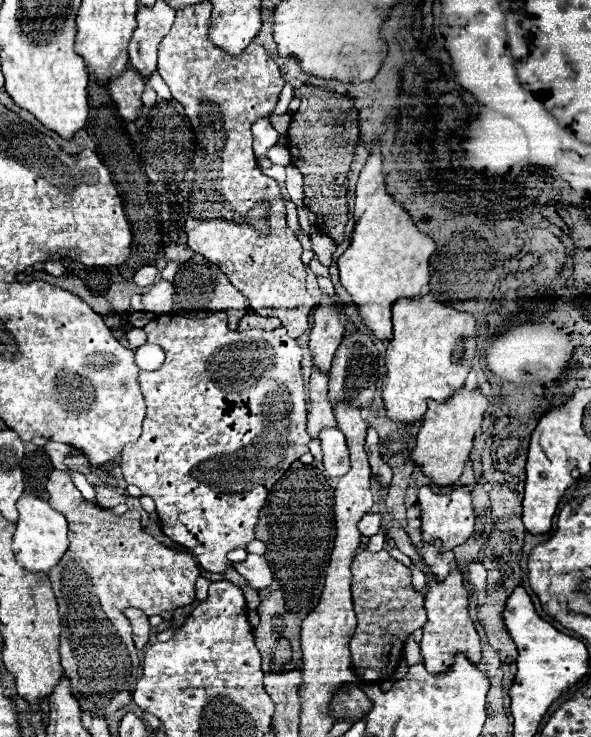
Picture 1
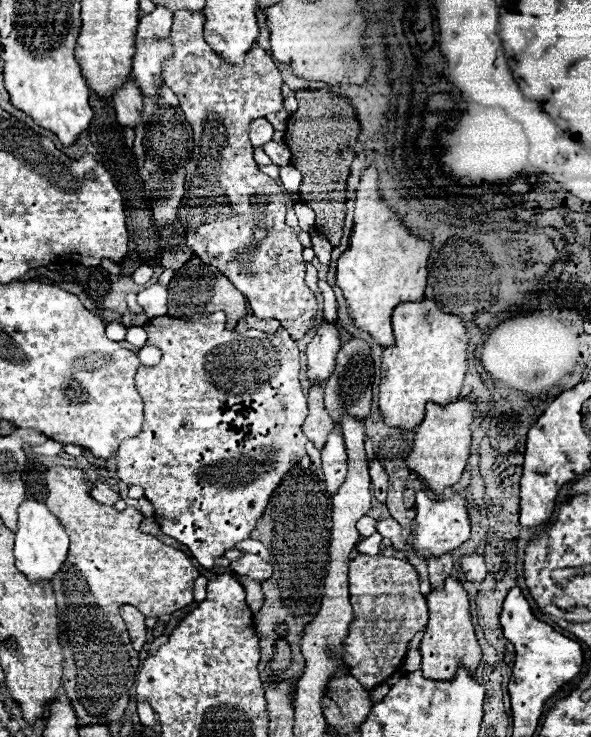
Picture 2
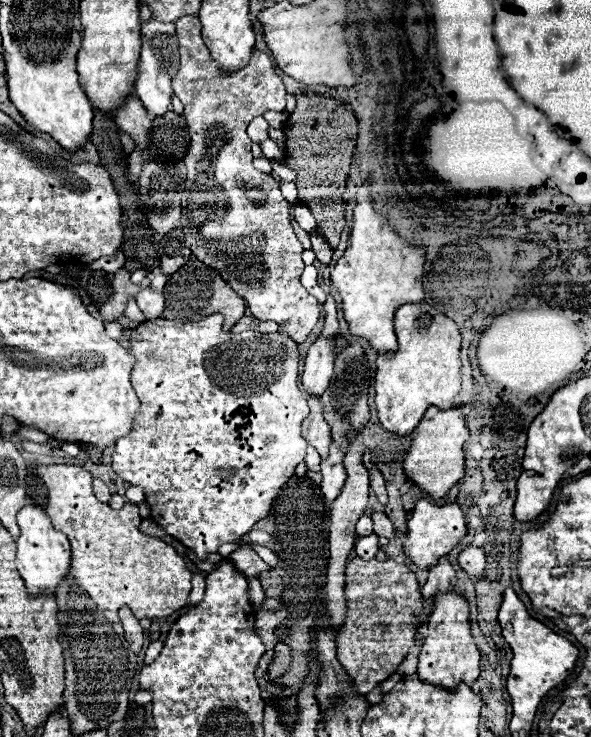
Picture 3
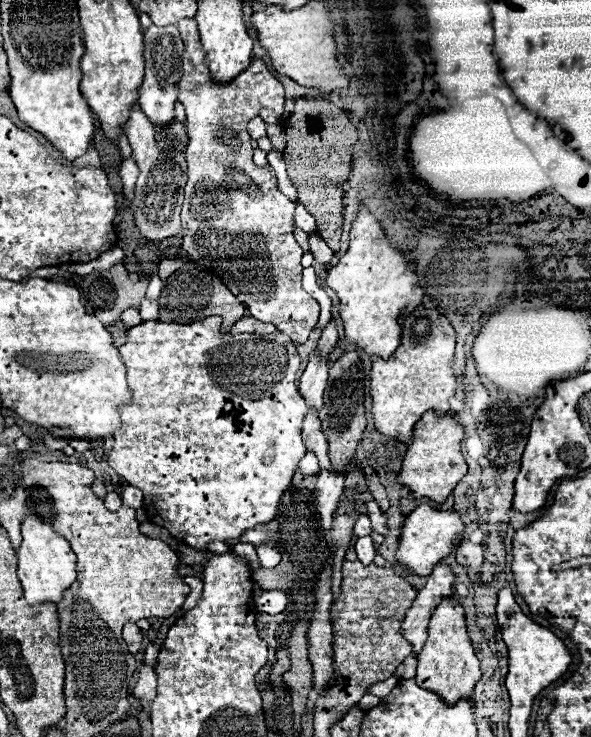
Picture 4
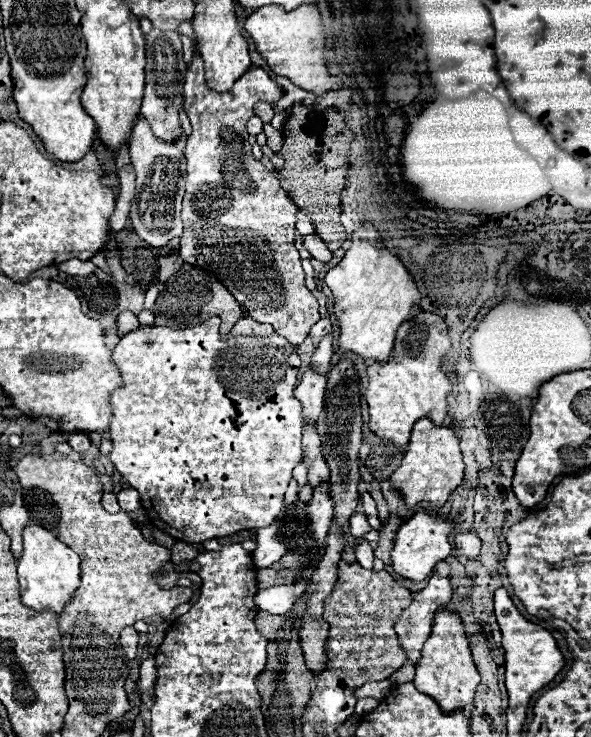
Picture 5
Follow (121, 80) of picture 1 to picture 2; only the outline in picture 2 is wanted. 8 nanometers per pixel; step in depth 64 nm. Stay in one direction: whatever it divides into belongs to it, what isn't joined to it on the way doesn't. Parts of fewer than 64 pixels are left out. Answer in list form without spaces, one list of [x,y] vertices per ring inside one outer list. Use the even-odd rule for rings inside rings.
[[[130,78],[126,82],[126,88],[120,88],[114,98],[114,110],[116,110],[116,120],[126,126],[126,128],[136,128],[142,120],[142,96],[140,96],[140,88],[136,88],[134,80]]]

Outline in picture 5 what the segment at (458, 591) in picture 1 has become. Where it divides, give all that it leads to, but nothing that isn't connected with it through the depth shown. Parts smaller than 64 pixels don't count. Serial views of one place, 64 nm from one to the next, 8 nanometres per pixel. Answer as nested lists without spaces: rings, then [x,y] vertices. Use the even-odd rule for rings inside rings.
[[[440,610],[432,624],[432,634],[422,648],[422,660],[416,666],[414,684],[420,692],[432,696],[442,712],[456,712],[474,702],[476,686],[480,684],[480,674],[472,662],[464,626],[454,612]]]

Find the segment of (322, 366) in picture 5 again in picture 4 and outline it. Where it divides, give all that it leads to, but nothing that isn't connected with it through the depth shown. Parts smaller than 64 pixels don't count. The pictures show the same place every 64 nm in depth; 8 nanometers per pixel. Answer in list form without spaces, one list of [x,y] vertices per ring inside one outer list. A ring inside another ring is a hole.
[[[330,320],[330,324],[322,330],[322,336],[318,340],[318,352],[328,360],[330,352],[336,348],[336,342],[338,342],[338,332],[334,326],[334,320]]]

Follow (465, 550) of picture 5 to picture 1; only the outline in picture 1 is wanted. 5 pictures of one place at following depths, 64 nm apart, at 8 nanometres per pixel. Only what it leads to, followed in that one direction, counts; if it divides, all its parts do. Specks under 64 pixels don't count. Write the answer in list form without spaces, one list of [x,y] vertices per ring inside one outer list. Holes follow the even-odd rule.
[[[470,562],[470,564],[466,566],[466,570],[468,570],[468,582],[470,582],[478,592],[482,592],[482,590],[486,588],[486,570],[484,570],[482,562]]]

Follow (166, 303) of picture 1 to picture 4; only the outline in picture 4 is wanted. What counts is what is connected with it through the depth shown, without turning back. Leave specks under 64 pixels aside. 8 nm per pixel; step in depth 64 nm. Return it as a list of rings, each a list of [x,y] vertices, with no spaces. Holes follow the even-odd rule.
[[[142,300],[142,306],[140,306],[140,316],[144,322],[148,320],[158,320],[158,302],[150,302],[150,300]]]

